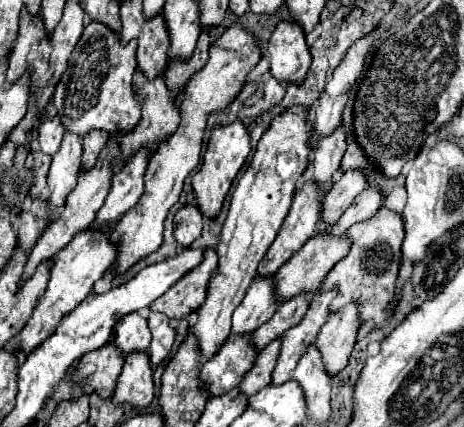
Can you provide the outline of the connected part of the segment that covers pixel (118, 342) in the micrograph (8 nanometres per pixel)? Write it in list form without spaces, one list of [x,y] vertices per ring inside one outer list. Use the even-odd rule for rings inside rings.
[[[139,312],[123,316],[115,328],[113,344],[123,352],[139,352],[149,348],[149,324]]]

